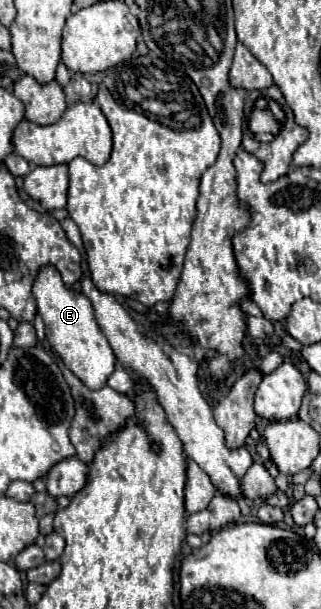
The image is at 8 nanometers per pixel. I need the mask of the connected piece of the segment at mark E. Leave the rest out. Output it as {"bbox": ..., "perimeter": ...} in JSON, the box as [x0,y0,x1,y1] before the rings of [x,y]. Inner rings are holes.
{"bbox":[33,266,115,390],"perimeter":[[[53,266],[41,268],[33,284],[33,296],[37,300],[39,316],[45,322],[45,334],[51,350],[89,390],[103,388],[115,370],[115,354],[95,322],[91,302],[81,292],[67,288]]]}

